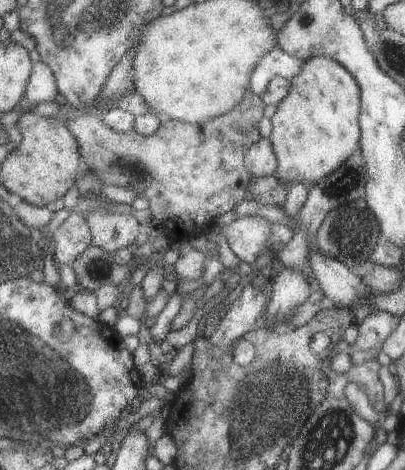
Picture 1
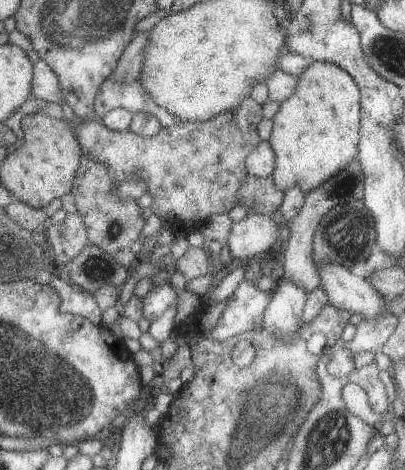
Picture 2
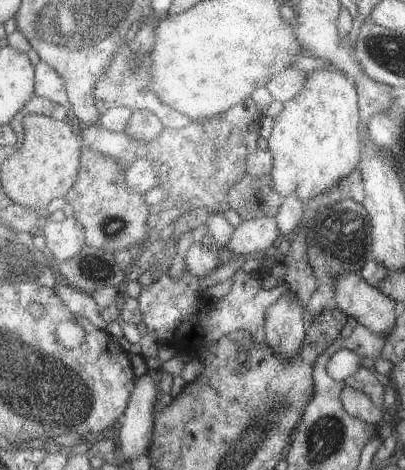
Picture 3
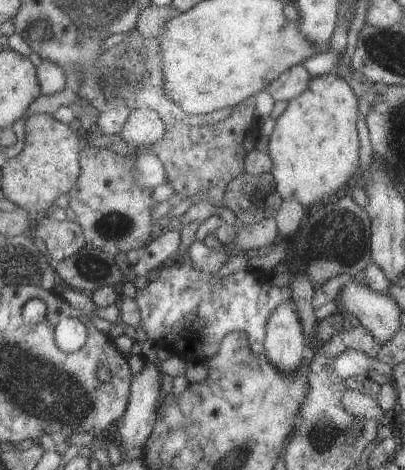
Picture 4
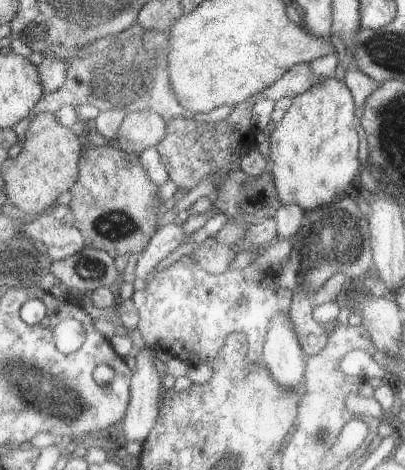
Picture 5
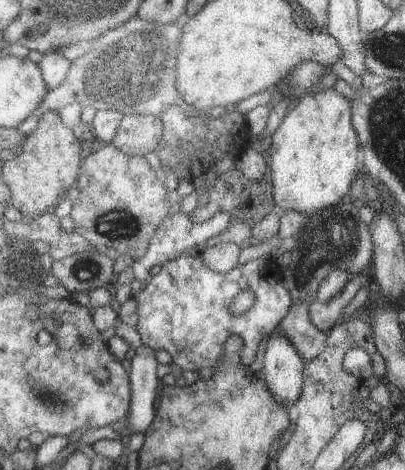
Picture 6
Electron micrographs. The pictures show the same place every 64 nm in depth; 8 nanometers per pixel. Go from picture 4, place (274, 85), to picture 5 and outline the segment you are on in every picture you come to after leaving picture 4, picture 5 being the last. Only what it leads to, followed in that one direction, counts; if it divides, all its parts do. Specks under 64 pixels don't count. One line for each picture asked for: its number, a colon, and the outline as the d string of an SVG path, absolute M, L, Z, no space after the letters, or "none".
5: M297 64L295 68L289 68L283 76L279 76L279 80L275 80L275 84L271 84L267 92L263 92L263 98L295 98L303 92L309 92L311 84L317 80L319 78L315 78L305 64Z

